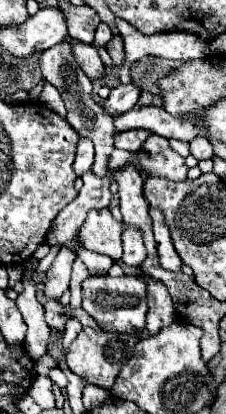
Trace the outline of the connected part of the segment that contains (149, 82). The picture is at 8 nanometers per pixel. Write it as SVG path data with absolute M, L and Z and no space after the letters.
M146 56L134 63L130 68L130 76L133 83L156 95L158 81L169 75L172 70L180 67L184 62L180 60L168 60L159 57Z

